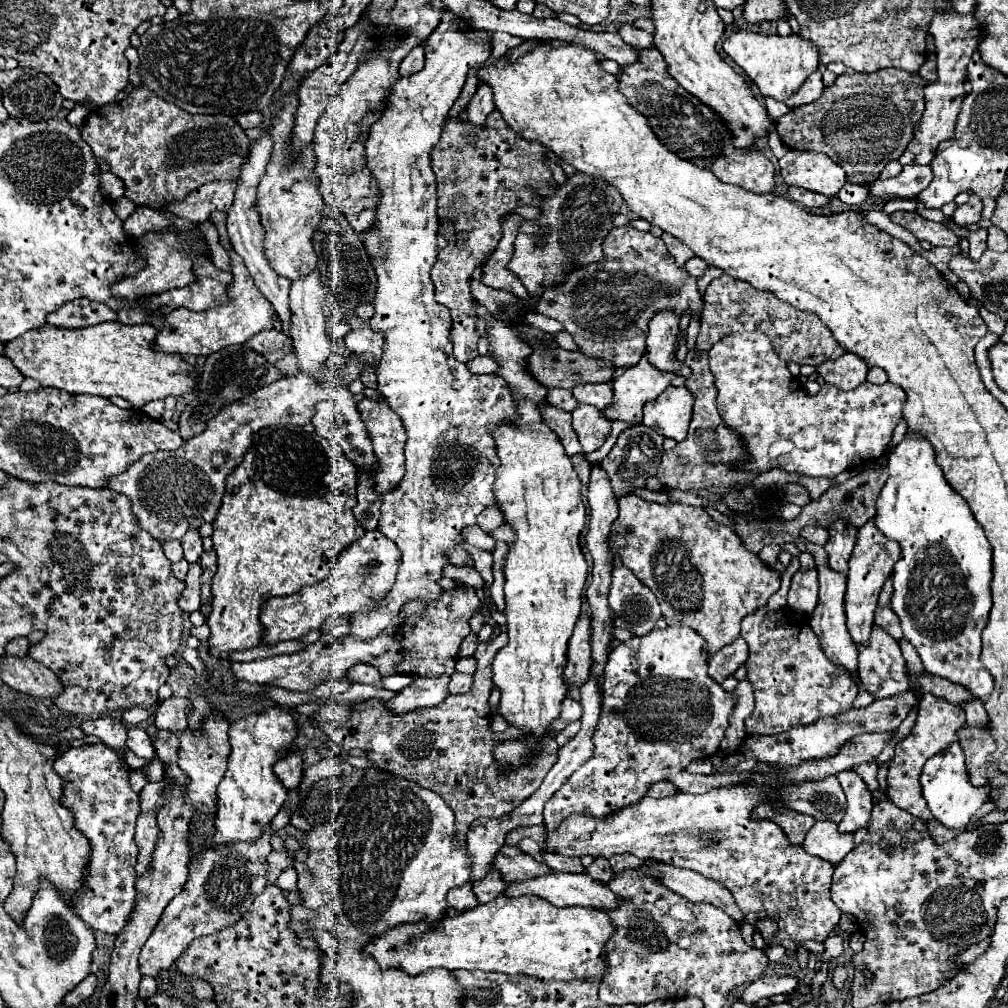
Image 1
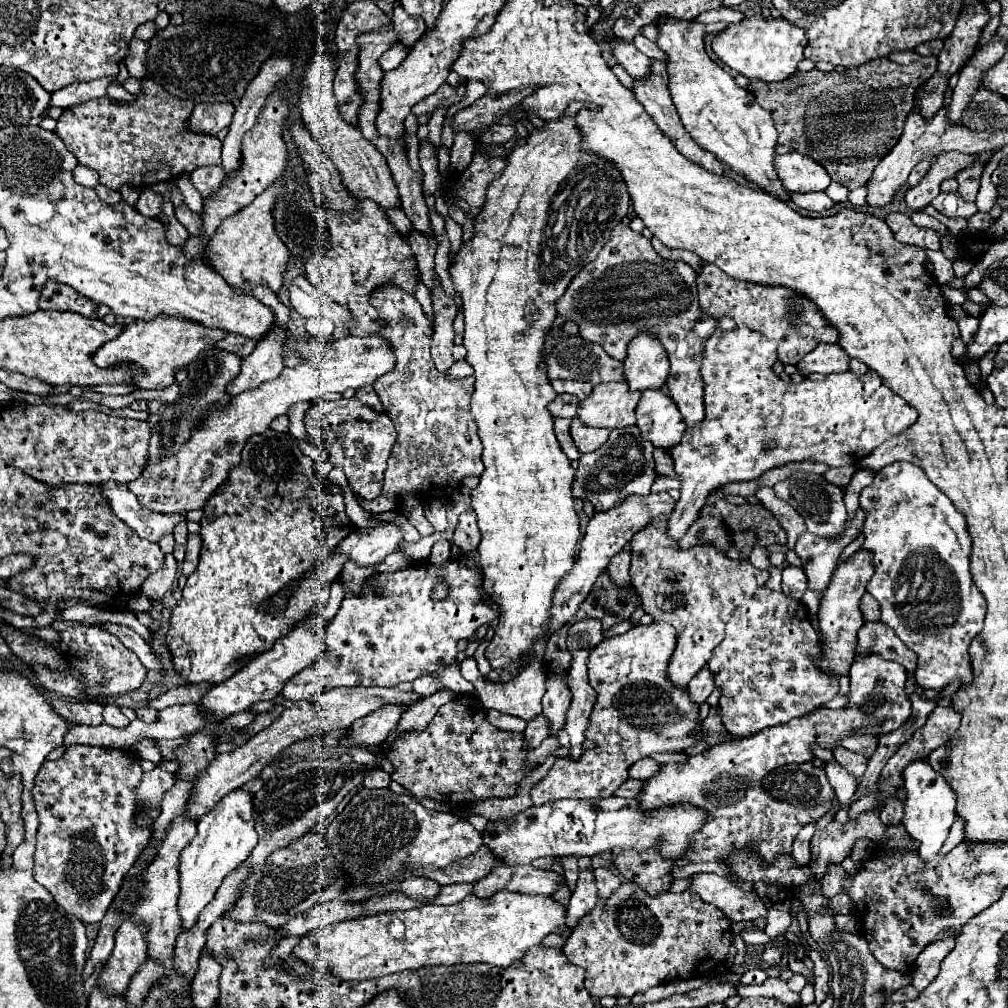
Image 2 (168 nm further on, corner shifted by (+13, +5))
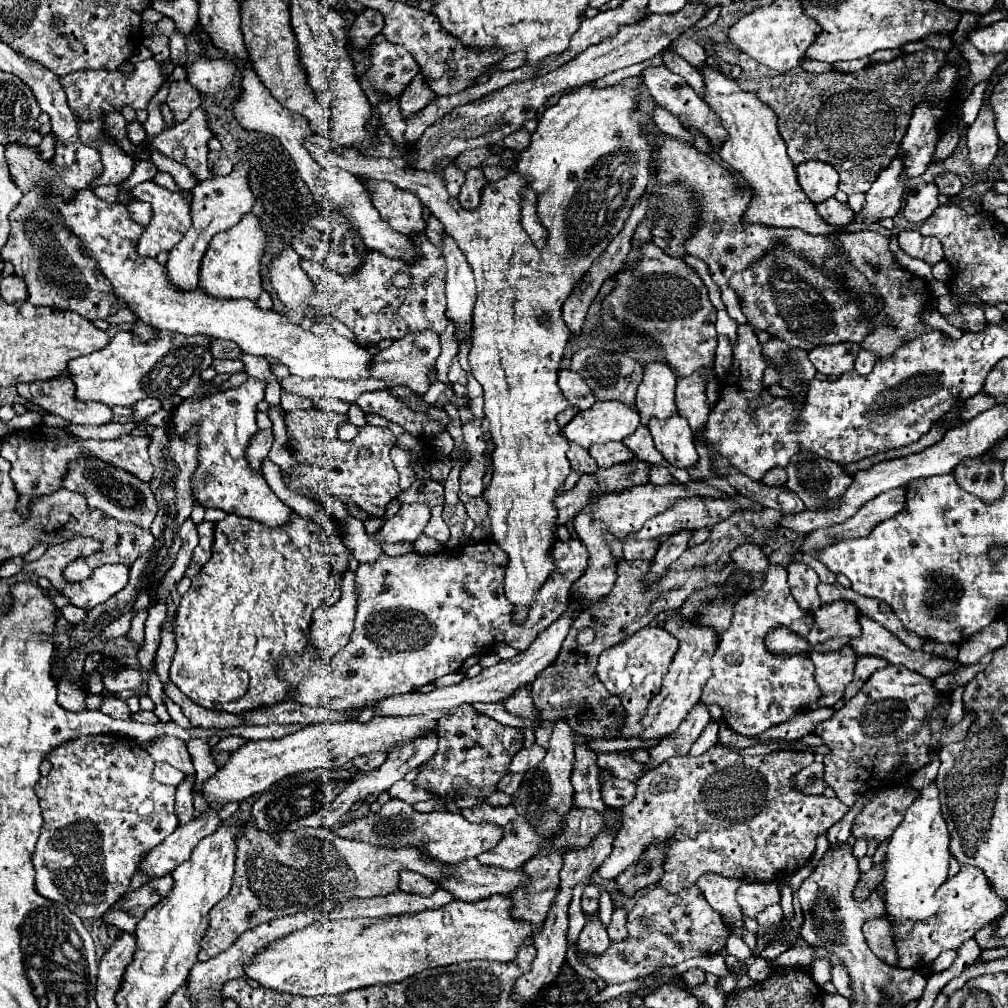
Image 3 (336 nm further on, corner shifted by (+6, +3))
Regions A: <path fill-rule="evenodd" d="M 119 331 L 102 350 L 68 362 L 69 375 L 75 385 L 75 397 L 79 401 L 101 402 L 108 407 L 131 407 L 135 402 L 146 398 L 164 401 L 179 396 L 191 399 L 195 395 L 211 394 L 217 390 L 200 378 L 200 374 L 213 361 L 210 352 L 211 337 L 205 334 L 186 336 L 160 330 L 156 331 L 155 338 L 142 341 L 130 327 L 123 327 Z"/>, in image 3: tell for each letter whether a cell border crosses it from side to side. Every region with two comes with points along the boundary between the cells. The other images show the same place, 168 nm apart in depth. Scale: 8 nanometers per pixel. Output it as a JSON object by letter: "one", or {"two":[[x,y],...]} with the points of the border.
{"A":"one"}

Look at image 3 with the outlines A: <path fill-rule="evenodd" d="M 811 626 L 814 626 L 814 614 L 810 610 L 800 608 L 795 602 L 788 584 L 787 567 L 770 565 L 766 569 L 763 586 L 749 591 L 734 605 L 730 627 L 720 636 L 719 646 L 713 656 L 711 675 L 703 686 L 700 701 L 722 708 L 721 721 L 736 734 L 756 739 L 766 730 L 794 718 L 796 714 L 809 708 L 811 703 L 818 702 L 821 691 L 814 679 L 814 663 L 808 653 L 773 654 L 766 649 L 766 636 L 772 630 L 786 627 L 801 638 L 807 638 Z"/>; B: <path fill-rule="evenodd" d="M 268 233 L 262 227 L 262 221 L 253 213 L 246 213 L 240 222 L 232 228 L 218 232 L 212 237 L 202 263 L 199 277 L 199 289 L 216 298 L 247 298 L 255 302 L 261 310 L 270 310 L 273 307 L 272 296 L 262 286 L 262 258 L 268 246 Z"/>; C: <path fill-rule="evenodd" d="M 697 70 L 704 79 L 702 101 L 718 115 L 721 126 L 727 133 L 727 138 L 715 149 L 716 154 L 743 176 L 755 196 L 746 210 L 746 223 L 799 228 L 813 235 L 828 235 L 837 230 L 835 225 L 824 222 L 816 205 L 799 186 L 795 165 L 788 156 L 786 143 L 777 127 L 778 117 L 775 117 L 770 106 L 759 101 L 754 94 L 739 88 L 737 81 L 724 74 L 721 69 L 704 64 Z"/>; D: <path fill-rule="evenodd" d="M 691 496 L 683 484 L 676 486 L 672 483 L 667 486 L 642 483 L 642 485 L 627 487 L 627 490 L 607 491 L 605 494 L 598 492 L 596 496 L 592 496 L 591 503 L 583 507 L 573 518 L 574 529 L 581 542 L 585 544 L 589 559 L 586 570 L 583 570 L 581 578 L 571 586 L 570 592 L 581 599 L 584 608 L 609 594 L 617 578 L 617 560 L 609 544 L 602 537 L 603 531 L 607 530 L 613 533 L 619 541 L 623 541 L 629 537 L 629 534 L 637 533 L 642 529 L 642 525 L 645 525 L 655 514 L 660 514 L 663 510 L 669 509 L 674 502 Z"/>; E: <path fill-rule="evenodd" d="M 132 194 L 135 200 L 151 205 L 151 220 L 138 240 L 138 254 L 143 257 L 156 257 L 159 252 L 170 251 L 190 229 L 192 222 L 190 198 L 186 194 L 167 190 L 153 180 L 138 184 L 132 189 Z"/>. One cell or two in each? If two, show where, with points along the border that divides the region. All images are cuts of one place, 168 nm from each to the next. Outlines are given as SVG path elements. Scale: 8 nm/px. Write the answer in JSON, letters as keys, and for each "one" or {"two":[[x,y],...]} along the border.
{"A":"one","B":"one","C":"one","D":"one","E":"one"}

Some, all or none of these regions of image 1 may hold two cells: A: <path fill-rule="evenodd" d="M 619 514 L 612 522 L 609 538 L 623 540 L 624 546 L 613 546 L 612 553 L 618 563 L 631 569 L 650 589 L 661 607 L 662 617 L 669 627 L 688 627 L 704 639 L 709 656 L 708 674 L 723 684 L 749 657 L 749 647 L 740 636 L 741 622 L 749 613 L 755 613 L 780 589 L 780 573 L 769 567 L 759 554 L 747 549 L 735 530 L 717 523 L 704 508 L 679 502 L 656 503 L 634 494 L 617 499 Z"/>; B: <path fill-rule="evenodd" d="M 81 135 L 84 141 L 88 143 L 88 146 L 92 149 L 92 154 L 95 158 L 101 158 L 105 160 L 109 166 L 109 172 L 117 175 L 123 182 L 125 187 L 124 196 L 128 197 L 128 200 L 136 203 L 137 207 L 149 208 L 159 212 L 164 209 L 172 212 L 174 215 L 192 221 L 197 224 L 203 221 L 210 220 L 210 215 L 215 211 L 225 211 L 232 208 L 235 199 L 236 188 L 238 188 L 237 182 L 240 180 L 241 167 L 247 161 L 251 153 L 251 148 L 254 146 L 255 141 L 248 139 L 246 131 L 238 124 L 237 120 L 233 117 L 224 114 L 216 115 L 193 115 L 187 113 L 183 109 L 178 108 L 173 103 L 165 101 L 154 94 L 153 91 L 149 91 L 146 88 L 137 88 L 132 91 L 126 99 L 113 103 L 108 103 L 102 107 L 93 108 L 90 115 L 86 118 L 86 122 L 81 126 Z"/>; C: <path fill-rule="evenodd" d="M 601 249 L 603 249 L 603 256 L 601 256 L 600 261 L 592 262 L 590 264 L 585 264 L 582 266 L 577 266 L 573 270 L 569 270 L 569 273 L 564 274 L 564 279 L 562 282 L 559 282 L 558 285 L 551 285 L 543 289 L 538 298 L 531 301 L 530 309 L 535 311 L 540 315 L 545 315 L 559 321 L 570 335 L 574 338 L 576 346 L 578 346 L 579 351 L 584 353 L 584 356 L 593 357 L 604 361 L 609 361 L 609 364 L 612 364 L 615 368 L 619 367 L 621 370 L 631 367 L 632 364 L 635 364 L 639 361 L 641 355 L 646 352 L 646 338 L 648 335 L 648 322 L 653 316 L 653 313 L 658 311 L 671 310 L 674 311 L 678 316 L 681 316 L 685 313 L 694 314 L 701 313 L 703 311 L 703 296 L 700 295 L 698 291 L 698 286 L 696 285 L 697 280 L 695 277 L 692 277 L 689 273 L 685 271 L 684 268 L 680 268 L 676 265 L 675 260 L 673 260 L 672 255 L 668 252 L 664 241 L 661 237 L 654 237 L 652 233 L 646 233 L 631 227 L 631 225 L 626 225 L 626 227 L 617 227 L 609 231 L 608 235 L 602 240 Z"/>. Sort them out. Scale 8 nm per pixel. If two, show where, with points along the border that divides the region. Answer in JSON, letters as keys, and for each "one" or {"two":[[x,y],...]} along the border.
{"A":{"two":[[739,636],[724,646],[710,655]]},"B":{"two":[[236,182],[231,180],[207,182],[166,208]]},"C":"one"}

